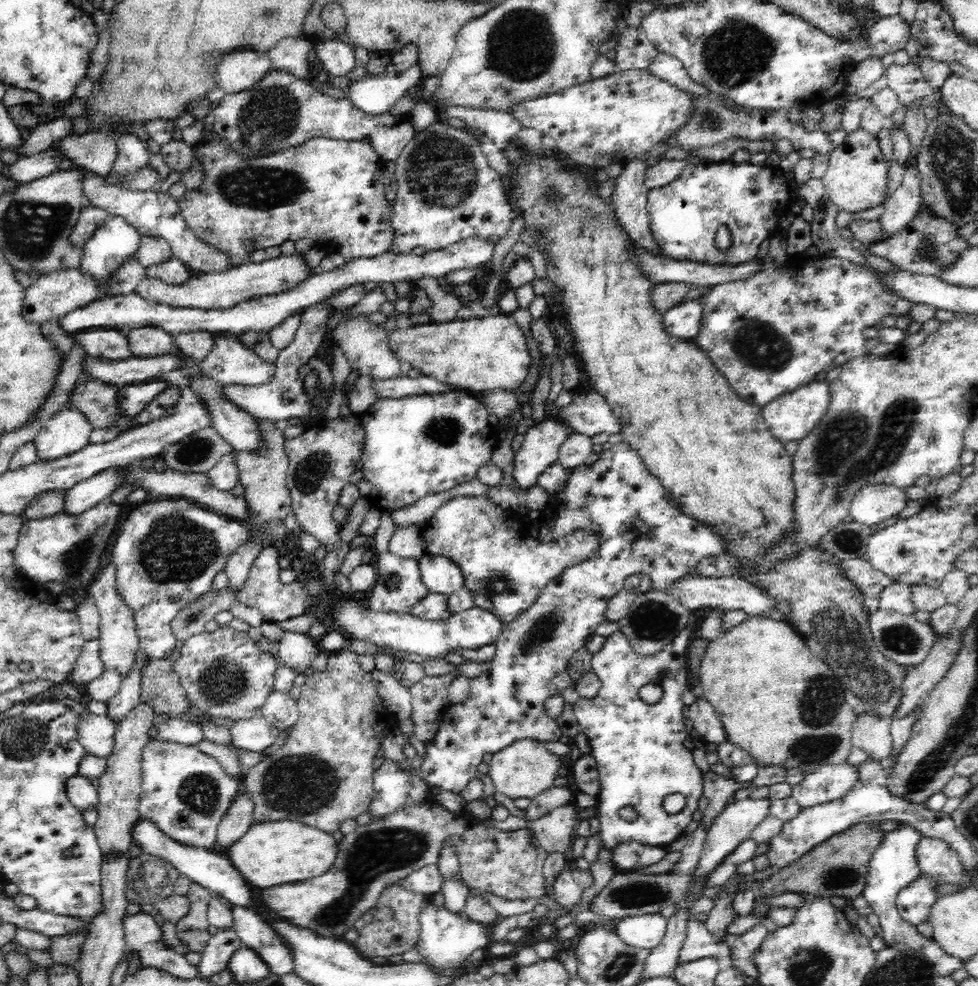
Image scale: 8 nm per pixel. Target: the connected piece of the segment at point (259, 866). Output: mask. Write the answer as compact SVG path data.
M284 819L254 823L240 840L234 842L226 850L222 850L221 853L228 857L233 867L240 872L249 884L265 889L278 887L279 884L284 883L299 883L323 875L333 865L338 852L338 845L339 843L332 837L332 834L322 832L304 823Z

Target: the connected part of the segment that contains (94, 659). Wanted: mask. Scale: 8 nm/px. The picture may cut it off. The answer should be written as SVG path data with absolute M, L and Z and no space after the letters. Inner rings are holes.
M99 639L85 641L83 652L72 670L69 683L83 691L92 680L99 678L104 672Z

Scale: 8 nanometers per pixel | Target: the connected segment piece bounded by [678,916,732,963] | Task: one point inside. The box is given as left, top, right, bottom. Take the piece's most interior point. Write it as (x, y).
(699, 944)

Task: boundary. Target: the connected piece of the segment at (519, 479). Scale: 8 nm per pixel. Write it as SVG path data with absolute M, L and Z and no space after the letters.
M550 416L539 423L529 423L529 429L523 435L522 447L515 453L512 475L516 479L516 487L520 487L520 492L524 494L531 486L537 484L538 477L545 468L558 461L558 451L569 434L564 424L560 423L560 419Z

